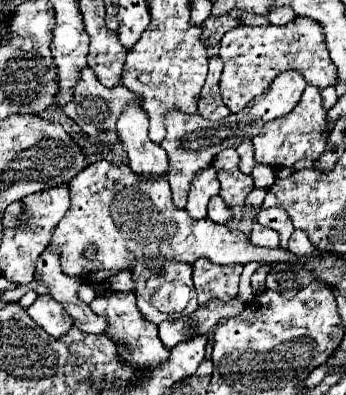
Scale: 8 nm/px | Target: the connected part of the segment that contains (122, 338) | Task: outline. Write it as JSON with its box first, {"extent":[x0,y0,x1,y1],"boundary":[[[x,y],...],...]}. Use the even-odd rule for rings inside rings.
{"extent":[90,291,168,367],"boundary":[[[106,291],[106,297],[96,297],[90,303],[92,311],[96,315],[104,315],[110,321],[110,329],[108,329],[108,337],[116,341],[118,345],[118,355],[124,357],[128,363],[136,365],[136,367],[154,367],[162,361],[168,359],[168,349],[162,345],[160,337],[158,337],[158,327],[150,321],[146,321],[146,317],[142,317],[140,309],[136,307],[136,295],[134,293],[120,293],[120,291]]]}

